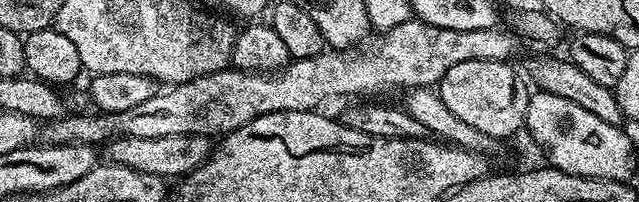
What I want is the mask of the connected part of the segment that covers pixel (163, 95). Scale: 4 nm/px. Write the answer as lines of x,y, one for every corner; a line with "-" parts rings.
410,17
391,29
381,31
360,43
358,47
348,49
326,49
315,57
293,59
279,71
258,73
226,69
195,77
186,83
174,83
158,90
155,97
147,97
143,105
134,105
124,113
92,113
93,115
73,115
66,113
62,119
52,119
43,127
44,142
50,147
55,145
90,145
108,144
110,139
178,139
184,135
208,135
224,137
235,129
263,117
267,113
284,111
317,111
324,99
333,99
336,95
357,95
353,97
373,97
376,91
387,91
391,87
433,87
440,84
447,69
459,65
462,61
509,61
517,51
519,39
512,30
501,31
500,26
491,29
439,29
427,25
422,19

